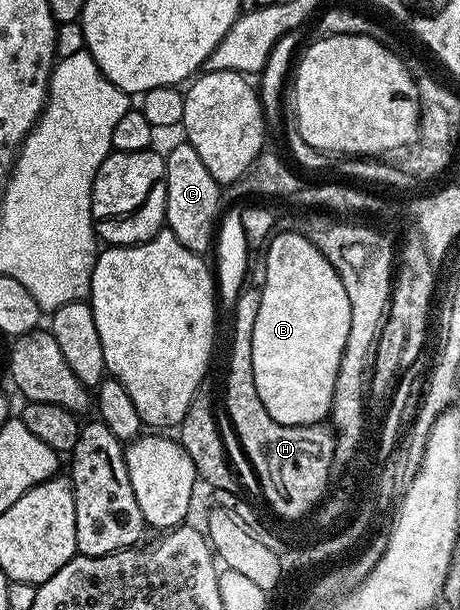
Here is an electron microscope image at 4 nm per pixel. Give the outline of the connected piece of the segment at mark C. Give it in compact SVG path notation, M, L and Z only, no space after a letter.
M188 142L180 143L175 145L170 152L166 151L164 153L165 181L167 182L165 224L168 231L173 232L175 238L179 238L179 242L183 242L183 246L187 246L187 250L198 254L205 254L205 251L208 248L210 251L215 244L215 229L218 227L219 213L222 211L221 192L223 192L223 188L222 185L217 183L215 178L211 178L211 173L207 170L207 166L203 166L203 161L199 159L199 154L195 154L193 147Z

